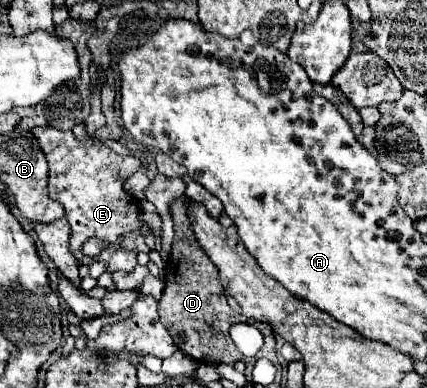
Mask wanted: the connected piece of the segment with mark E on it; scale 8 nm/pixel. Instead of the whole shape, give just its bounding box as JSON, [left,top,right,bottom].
[33,127,141,271]

